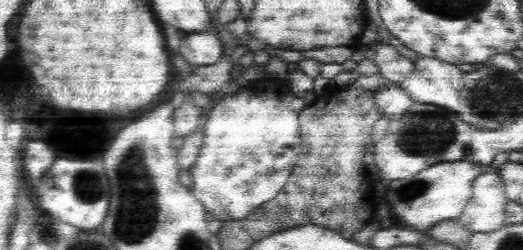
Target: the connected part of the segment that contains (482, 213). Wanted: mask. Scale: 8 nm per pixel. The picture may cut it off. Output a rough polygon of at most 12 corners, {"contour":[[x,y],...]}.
{"contour":[[499,171],[479,174],[458,219],[472,233],[503,226]]}

